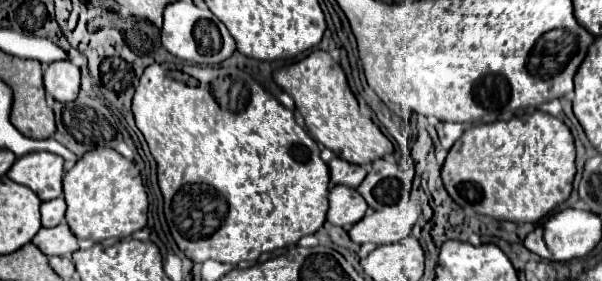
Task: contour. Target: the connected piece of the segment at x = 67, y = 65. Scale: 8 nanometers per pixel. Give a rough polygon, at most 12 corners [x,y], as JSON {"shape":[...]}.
{"shape":[[60,60],[44,72],[46,92],[58,102],[74,102],[80,68]]}

